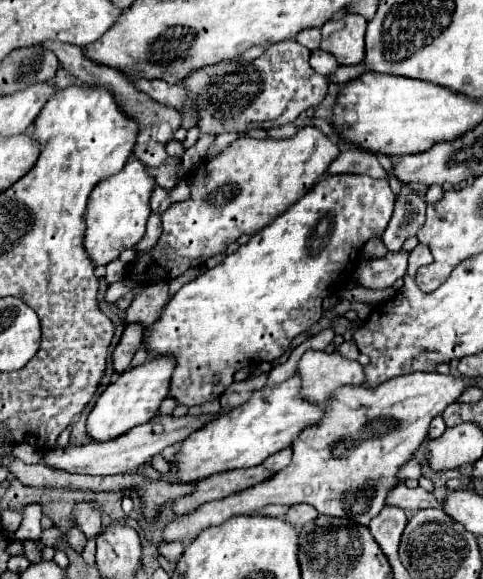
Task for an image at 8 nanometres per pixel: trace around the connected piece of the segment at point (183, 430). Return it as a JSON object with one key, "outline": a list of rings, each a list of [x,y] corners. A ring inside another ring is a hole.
{"outline":[[[157,415],[153,417],[149,423],[139,425],[135,429],[131,429],[129,433],[111,439],[111,441],[91,441],[87,445],[79,445],[79,447],[55,447],[53,451],[43,455],[43,461],[51,467],[69,471],[69,473],[87,473],[87,475],[119,475],[119,473],[127,473],[143,463],[149,463],[157,453],[161,453],[165,447],[179,443],[183,439],[187,439],[193,431],[197,431],[199,427],[203,427],[207,421],[211,421],[215,417],[163,417]]]}

